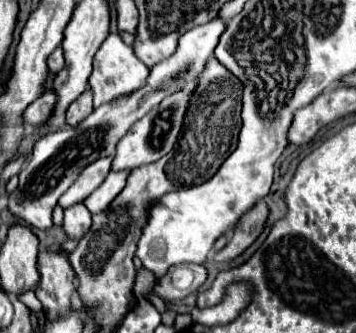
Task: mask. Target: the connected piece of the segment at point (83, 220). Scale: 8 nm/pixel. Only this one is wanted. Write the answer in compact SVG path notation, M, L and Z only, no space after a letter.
M74 204L64 210L64 232L70 240L80 240L92 226L92 214L84 204Z

